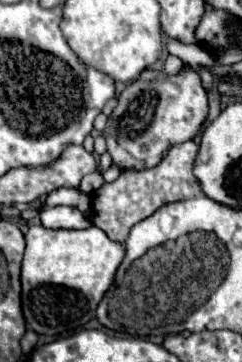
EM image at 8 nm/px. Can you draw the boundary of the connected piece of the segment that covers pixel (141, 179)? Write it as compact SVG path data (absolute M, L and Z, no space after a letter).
M193 140L177 144L169 150L169 154L163 158L163 162L159 166L155 166L151 170L141 170L141 172L129 170L129 172L123 172L115 182L103 184L99 190L93 192L91 222L97 228L101 228L113 242L125 242L129 230L137 222L149 218L163 204L201 196L199 184L197 184L195 176L191 174L197 150L199 148Z

